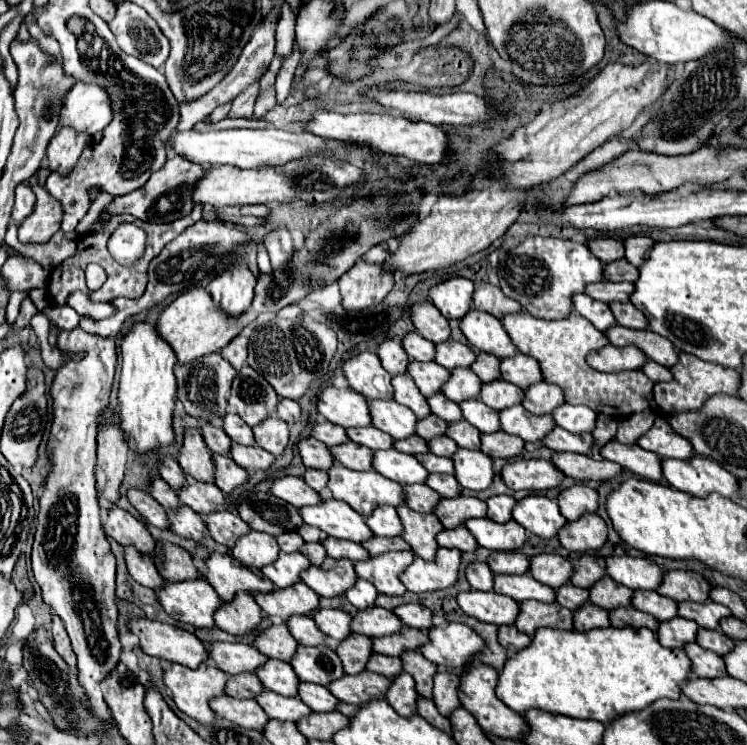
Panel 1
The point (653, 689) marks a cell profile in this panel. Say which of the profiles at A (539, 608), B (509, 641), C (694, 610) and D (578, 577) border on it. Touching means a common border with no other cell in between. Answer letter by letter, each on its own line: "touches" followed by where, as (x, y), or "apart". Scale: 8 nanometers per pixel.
A: touches (553, 627)
B: touches (522, 648)
C: apart
D: apart

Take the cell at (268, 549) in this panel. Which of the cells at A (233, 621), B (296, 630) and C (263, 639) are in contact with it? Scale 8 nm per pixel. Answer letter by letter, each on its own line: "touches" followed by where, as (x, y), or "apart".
A: apart
B: apart
C: apart

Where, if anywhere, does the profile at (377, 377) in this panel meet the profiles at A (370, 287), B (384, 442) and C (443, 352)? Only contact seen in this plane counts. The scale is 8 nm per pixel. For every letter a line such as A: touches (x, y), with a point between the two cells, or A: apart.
A: apart
B: apart
C: apart

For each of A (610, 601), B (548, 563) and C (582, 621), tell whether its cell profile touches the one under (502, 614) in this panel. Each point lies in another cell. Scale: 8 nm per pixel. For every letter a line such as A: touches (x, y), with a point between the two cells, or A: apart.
A: apart
B: apart
C: apart

